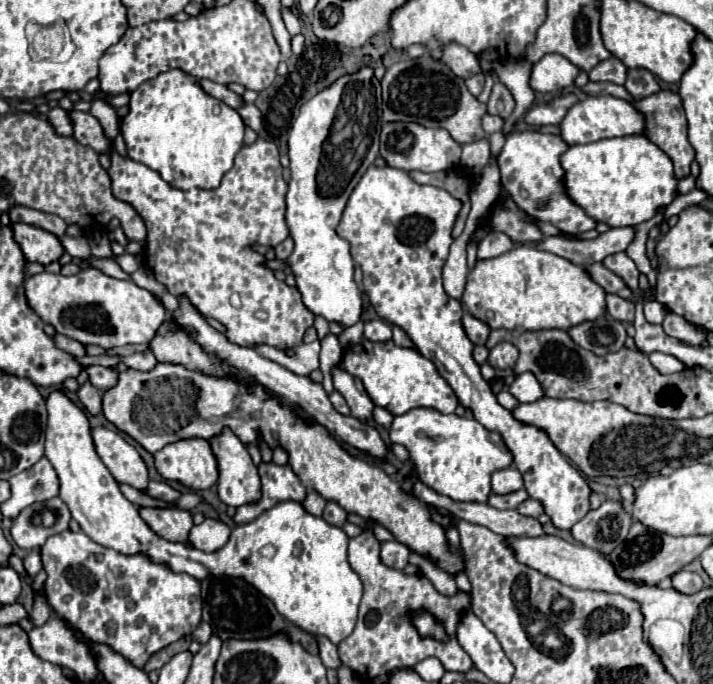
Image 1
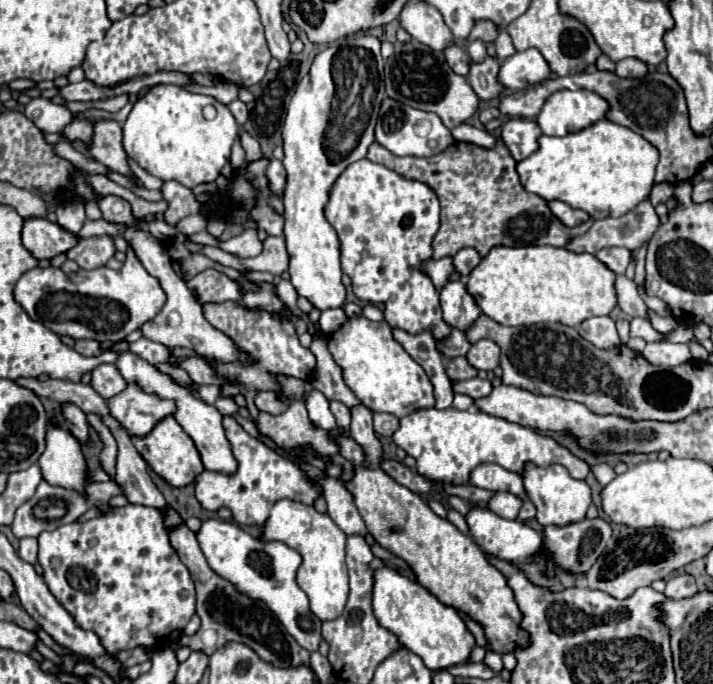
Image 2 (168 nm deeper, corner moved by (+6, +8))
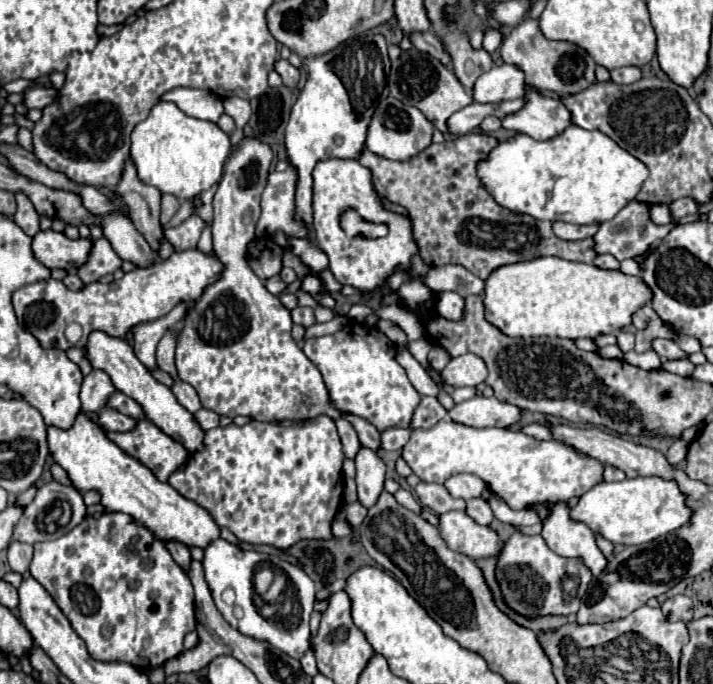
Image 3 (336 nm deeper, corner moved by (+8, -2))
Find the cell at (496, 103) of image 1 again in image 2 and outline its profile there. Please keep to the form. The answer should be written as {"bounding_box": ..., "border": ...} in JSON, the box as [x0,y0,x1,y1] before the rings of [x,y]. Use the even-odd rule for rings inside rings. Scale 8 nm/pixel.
{"bounding_box":[467,56,503,100],"border":[[[487,56],[479,64],[469,60],[467,80],[469,80],[475,94],[481,100],[497,98],[501,94],[501,90],[503,90],[503,88],[497,88],[497,68],[499,68],[499,62],[497,62],[497,58],[491,58],[491,56]]]}

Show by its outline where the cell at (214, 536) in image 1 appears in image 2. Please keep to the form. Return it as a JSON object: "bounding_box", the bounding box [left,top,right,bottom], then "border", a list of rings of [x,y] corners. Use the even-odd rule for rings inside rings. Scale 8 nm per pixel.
{"bounding_box":[197,520,321,652],"border":[[[205,520],[197,532],[203,554],[215,574],[225,578],[235,586],[237,592],[251,600],[261,600],[279,618],[285,630],[309,652],[315,652],[321,640],[321,620],[309,610],[307,594],[297,586],[297,568],[301,566],[301,554],[283,542],[263,542],[253,538],[237,524],[221,520]],[[269,566],[269,574],[265,572]]]}

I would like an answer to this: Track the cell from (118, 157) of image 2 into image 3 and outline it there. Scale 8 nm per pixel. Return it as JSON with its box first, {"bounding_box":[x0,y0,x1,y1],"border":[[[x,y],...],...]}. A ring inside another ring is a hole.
{"bounding_box":[115,160,163,250],"border":[[[127,160],[115,192],[127,204],[129,218],[133,220],[135,228],[147,238],[151,248],[157,250],[159,238],[163,236],[161,226],[159,226],[161,192],[155,186],[147,186],[137,178],[137,172],[131,160]]]}

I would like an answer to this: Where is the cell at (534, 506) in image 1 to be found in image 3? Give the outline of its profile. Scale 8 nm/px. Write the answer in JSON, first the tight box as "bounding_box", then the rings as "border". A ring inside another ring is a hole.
{"bounding_box":[465,498,495,524],"border":[[[473,498],[467,502],[467,510],[465,510],[477,524],[491,524],[495,520],[495,514],[489,506],[487,500],[483,498]]]}

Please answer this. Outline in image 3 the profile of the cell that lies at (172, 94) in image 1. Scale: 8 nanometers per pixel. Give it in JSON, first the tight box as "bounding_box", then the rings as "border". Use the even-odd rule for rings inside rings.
{"bounding_box":[131,102,229,200],"border":[[[173,102],[155,104],[147,118],[131,132],[131,160],[139,180],[159,188],[163,194],[173,194],[179,200],[195,198],[199,192],[217,184],[229,154],[229,136],[215,122],[187,116]]]}

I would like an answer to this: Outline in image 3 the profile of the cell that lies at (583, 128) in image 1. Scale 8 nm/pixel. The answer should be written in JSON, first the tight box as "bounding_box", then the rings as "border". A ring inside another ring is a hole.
{"bounding_box":[503,88,571,140],"border":[[[531,88],[525,92],[527,104],[503,120],[503,128],[527,134],[535,140],[551,140],[571,126],[571,112],[561,100],[543,96]]]}

